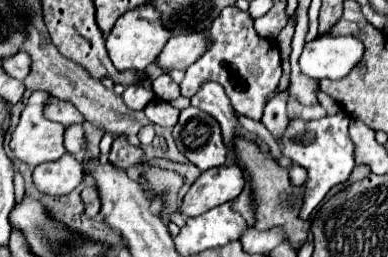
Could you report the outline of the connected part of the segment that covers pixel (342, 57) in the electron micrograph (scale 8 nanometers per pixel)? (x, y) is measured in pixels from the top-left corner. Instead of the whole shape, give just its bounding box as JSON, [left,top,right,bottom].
[301,36,363,80]

